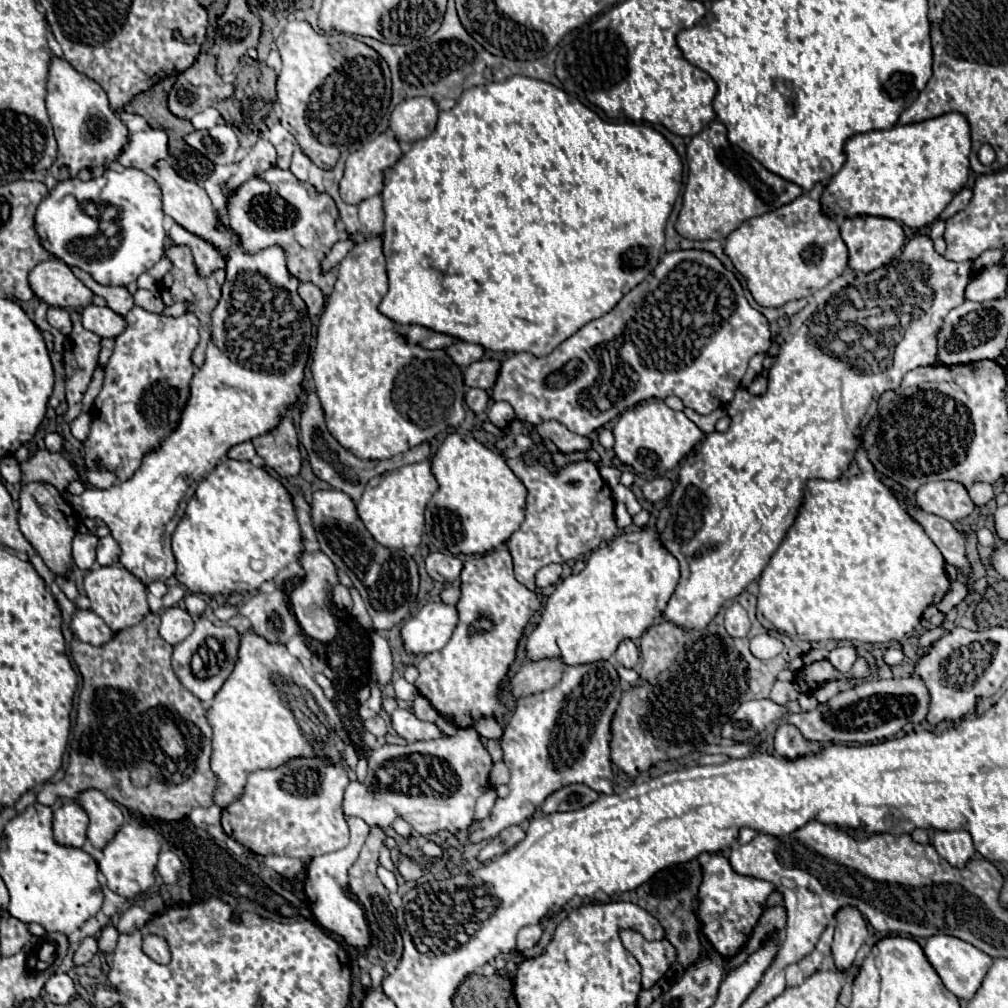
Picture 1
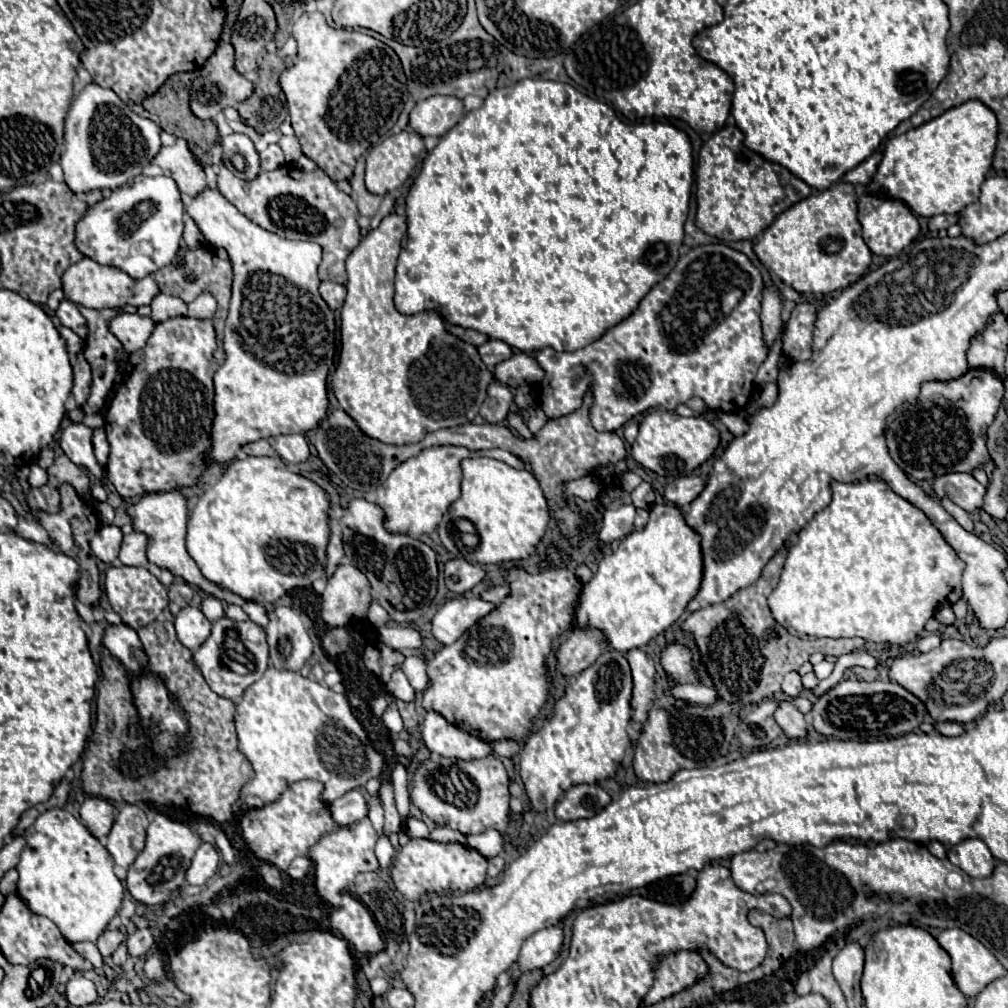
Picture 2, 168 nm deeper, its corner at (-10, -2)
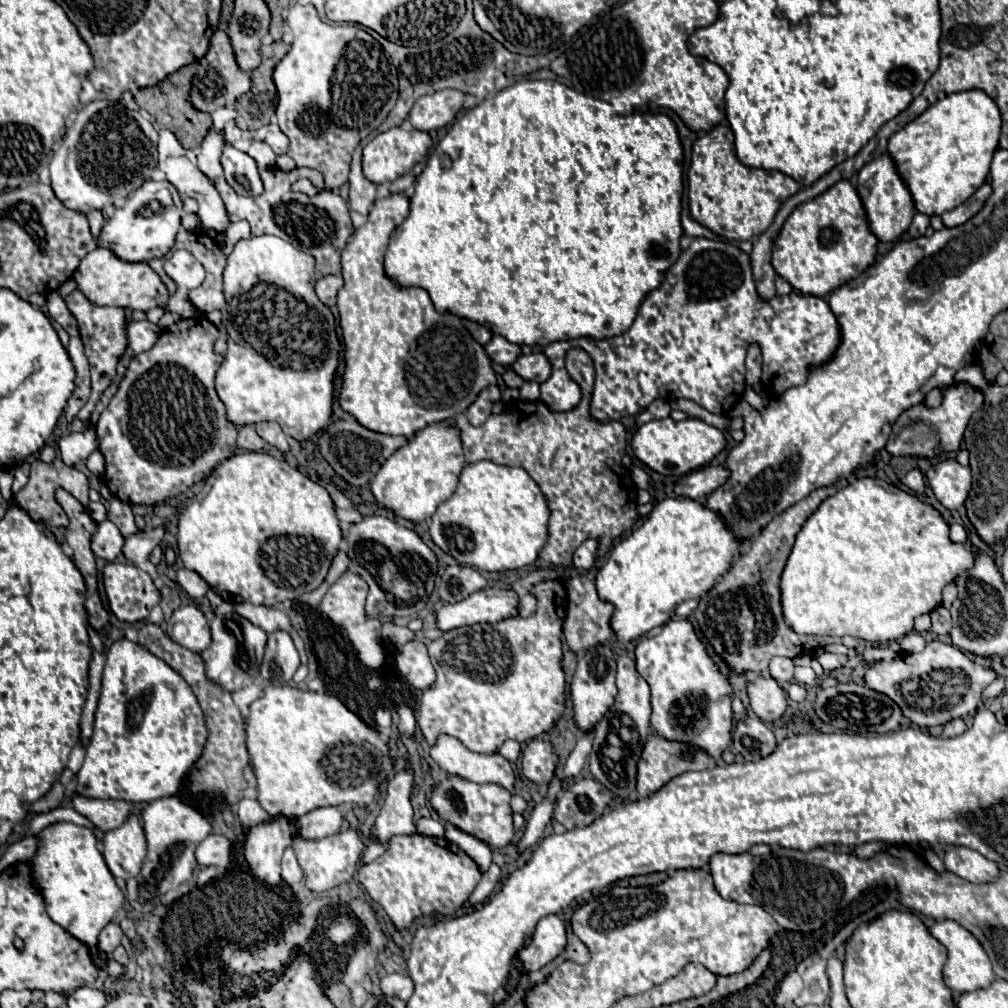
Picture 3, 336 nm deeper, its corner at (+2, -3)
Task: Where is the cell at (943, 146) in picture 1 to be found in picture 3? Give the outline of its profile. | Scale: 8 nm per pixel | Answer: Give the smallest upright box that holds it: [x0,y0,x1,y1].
[888,90,1000,216]

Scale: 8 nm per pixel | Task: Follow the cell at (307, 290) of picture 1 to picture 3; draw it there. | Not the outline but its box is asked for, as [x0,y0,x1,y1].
[316,276,342,306]

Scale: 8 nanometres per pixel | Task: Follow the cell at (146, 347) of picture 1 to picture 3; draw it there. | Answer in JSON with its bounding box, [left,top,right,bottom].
[96,318,238,504]

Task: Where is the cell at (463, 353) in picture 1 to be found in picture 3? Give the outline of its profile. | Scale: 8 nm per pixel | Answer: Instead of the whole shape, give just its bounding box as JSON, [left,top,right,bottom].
[484,336,520,366]

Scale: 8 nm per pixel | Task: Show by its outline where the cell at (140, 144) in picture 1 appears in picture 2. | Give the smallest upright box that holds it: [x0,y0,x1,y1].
[152,139,208,197]

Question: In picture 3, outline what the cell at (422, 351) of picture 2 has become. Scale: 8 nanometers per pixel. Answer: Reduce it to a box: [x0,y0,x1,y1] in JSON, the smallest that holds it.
[336,194,496,436]

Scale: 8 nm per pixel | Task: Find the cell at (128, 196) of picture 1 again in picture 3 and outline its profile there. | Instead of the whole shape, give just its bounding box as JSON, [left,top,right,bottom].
[96,180,182,262]

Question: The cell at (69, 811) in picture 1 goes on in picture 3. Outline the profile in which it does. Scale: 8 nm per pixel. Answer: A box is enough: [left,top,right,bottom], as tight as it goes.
[72,796,132,832]

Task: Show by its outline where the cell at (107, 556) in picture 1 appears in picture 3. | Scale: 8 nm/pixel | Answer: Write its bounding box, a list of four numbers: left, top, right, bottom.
[122,528,164,566]

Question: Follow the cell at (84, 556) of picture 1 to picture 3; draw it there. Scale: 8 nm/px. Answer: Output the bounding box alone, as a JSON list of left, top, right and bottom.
[92,518,124,560]

